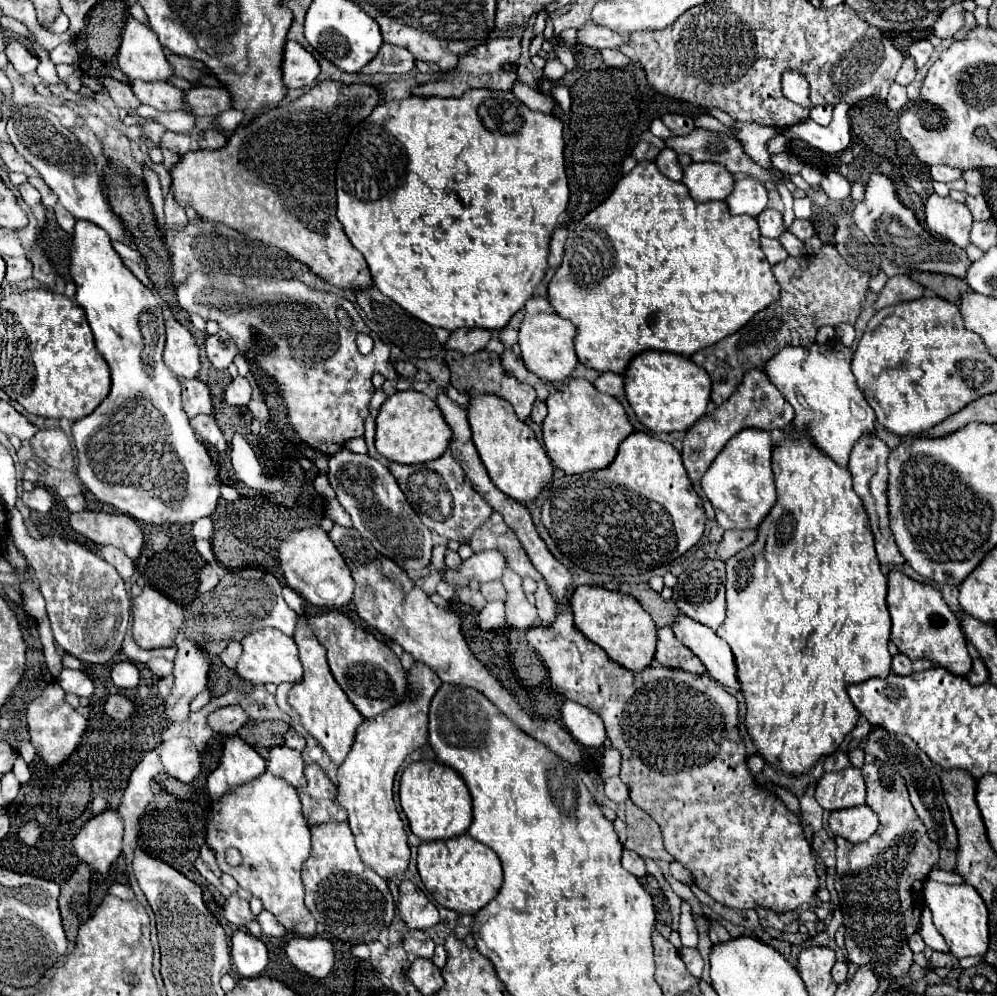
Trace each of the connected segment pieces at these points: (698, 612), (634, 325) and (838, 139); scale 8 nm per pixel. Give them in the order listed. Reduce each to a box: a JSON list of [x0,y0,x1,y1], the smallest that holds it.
[[673,558,725,630],[547,162,779,374],[785,104,851,154]]

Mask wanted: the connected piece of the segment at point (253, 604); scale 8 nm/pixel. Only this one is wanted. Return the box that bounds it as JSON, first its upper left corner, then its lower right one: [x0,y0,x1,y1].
[185,568,297,658]

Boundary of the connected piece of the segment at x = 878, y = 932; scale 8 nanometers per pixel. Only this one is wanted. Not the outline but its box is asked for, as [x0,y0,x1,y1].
[833,760,939,978]

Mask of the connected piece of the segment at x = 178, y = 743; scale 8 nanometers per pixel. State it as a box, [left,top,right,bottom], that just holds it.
[157,738,201,784]

